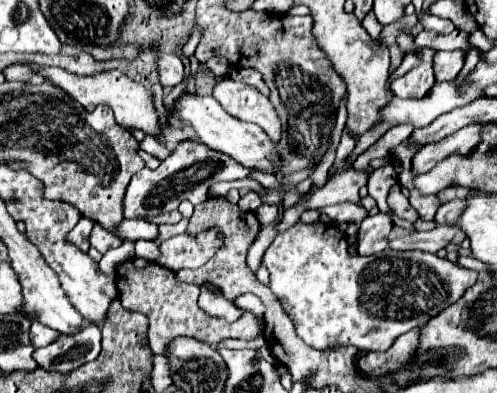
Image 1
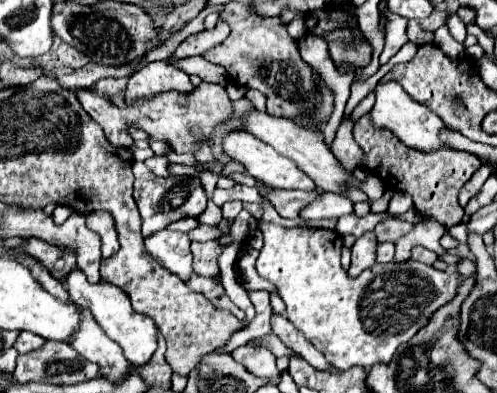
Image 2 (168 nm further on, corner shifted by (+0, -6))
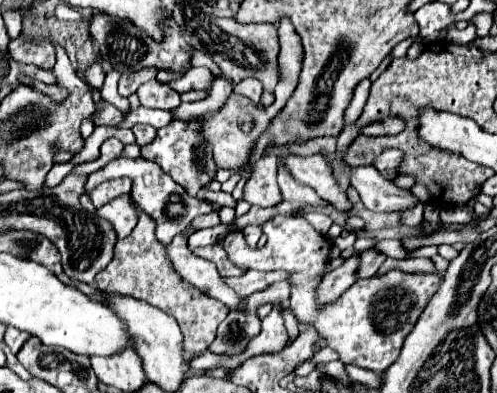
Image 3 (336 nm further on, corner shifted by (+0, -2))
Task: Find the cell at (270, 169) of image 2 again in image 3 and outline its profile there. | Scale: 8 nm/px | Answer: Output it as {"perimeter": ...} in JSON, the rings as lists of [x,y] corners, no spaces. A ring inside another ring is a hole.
{"perimeter":[[[291,155],[285,159],[285,165],[299,183],[313,187],[319,193],[319,197],[331,203],[339,213],[349,213],[353,209],[347,191],[343,191],[341,185],[335,181],[333,169],[323,155],[311,155],[311,157]]]}

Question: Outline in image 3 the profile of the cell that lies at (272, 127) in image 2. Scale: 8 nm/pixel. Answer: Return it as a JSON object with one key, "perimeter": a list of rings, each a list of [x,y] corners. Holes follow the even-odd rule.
{"perimeter":[[[351,167],[351,185],[359,191],[363,205],[375,213],[403,213],[419,203],[409,189],[397,187],[373,167]]]}

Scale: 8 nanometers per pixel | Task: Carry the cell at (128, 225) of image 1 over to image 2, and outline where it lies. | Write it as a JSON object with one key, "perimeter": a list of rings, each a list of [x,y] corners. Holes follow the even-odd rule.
{"perimeter":[[[157,231],[155,235],[145,237],[145,249],[171,273],[187,279],[193,273],[191,267],[191,251],[189,251],[189,237],[187,233],[175,231]]]}

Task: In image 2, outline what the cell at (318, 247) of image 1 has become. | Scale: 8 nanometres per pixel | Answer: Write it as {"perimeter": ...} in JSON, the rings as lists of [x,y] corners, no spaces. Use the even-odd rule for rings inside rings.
{"perimeter":[[[263,223],[261,231],[265,243],[257,257],[257,273],[277,287],[277,293],[287,307],[287,319],[307,337],[307,341],[311,341],[317,351],[325,355],[331,365],[339,369],[349,369],[353,365],[371,369],[377,363],[389,363],[401,343],[407,343],[439,307],[457,297],[457,287],[463,281],[463,277],[455,271],[439,271],[433,265],[413,259],[401,263],[375,263],[361,275],[349,277],[339,261],[343,249],[343,237],[339,233],[329,229],[287,229],[273,223]]]}

